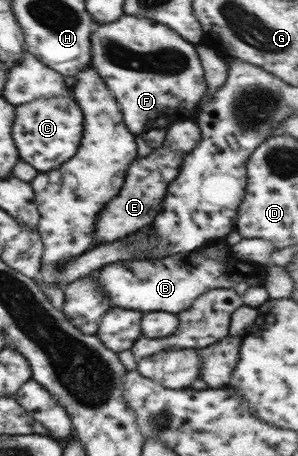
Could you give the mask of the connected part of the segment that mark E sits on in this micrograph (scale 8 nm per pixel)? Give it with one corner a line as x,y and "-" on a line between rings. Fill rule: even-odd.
162,145
161,148
154,148
153,153
145,157
135,158
135,161
129,165
119,193
110,202
106,202
106,207
97,214
97,227
95,227
97,246
113,243
121,237
129,237
153,224
155,216
162,207
161,200
167,193
168,183
171,183
180,172
184,156
185,153
-
159,149
161,149
161,155
159,155

